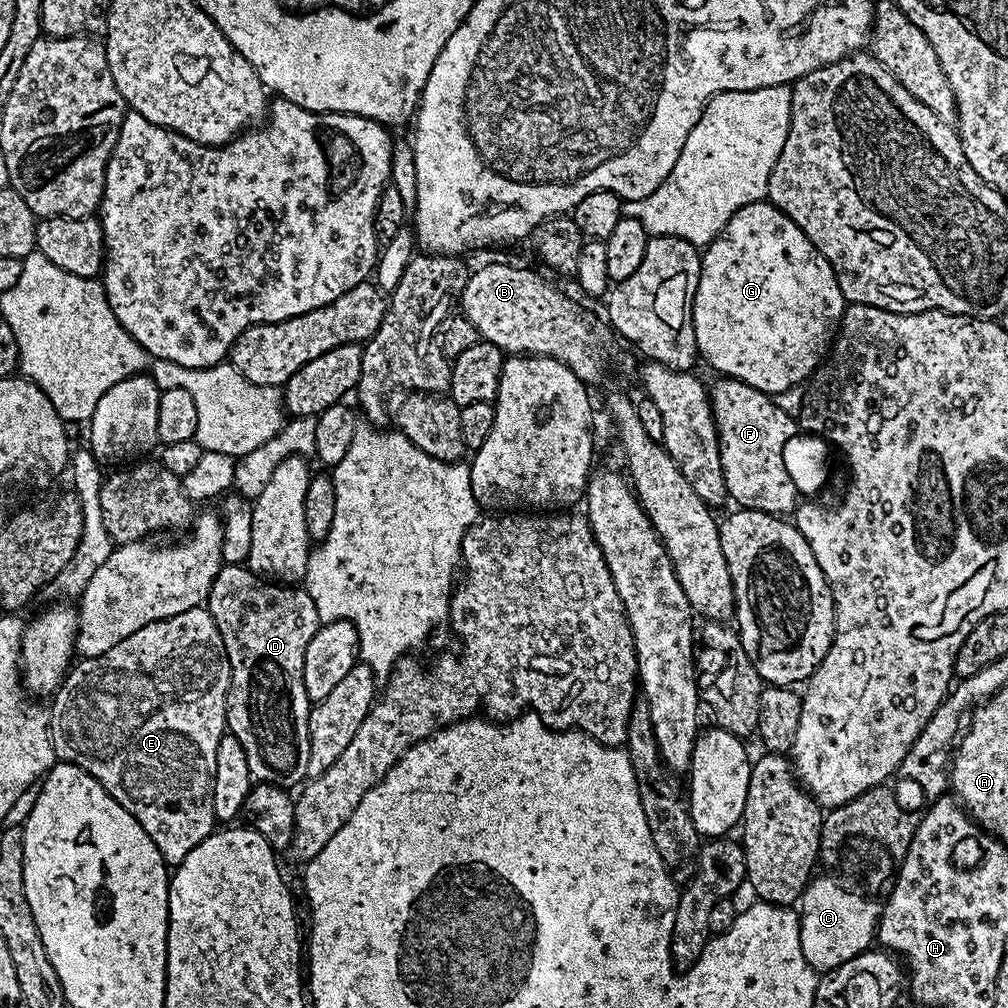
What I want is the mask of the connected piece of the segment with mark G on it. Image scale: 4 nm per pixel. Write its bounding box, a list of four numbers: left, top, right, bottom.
[692,202,846,394]

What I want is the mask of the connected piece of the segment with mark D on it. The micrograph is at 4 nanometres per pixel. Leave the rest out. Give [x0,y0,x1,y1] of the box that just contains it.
[206,564,321,790]

